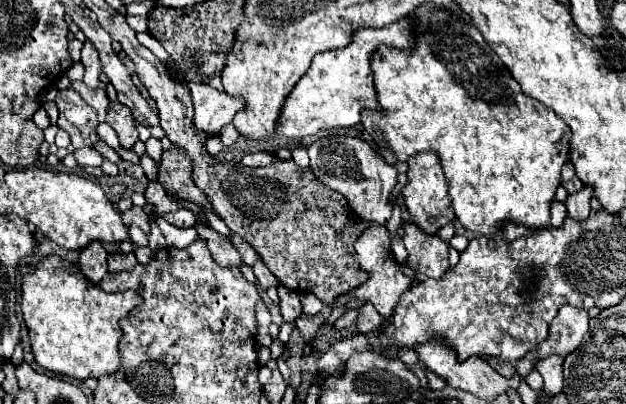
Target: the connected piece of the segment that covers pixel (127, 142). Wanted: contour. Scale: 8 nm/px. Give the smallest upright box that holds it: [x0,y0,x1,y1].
[107,102,137,148]

